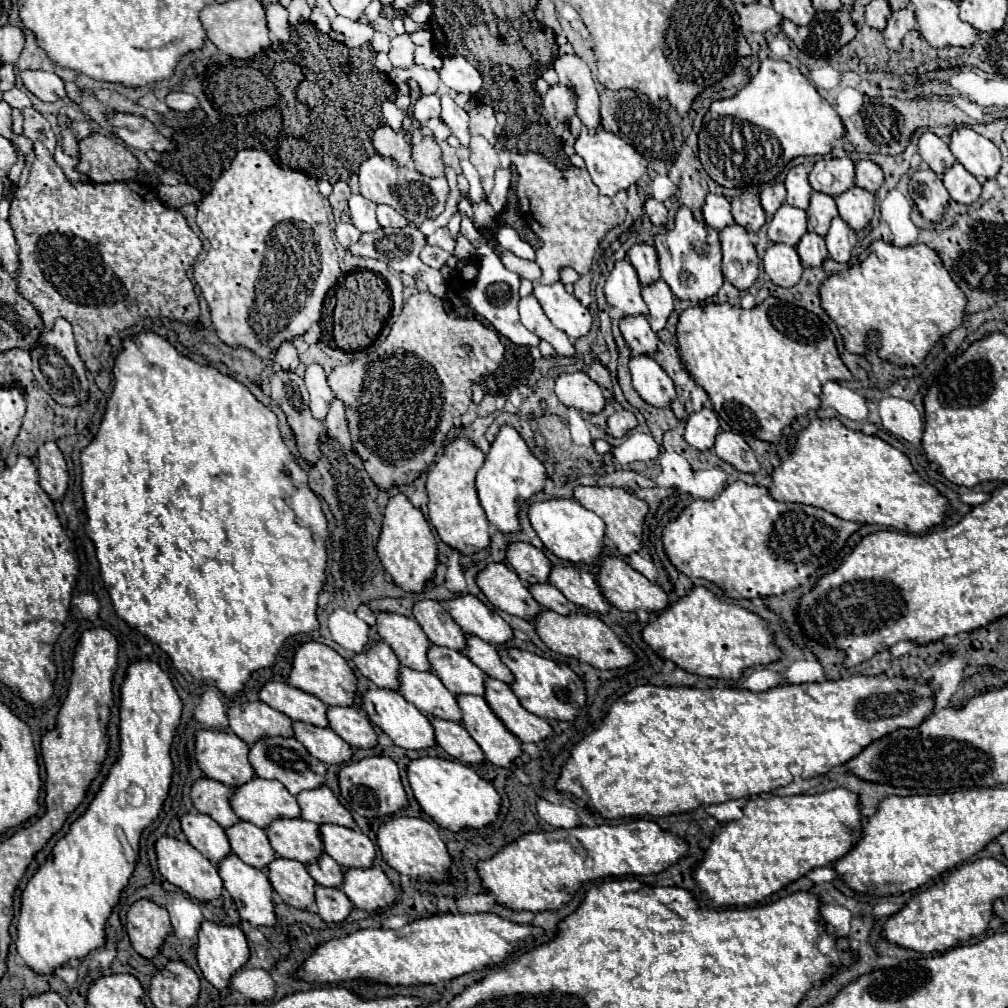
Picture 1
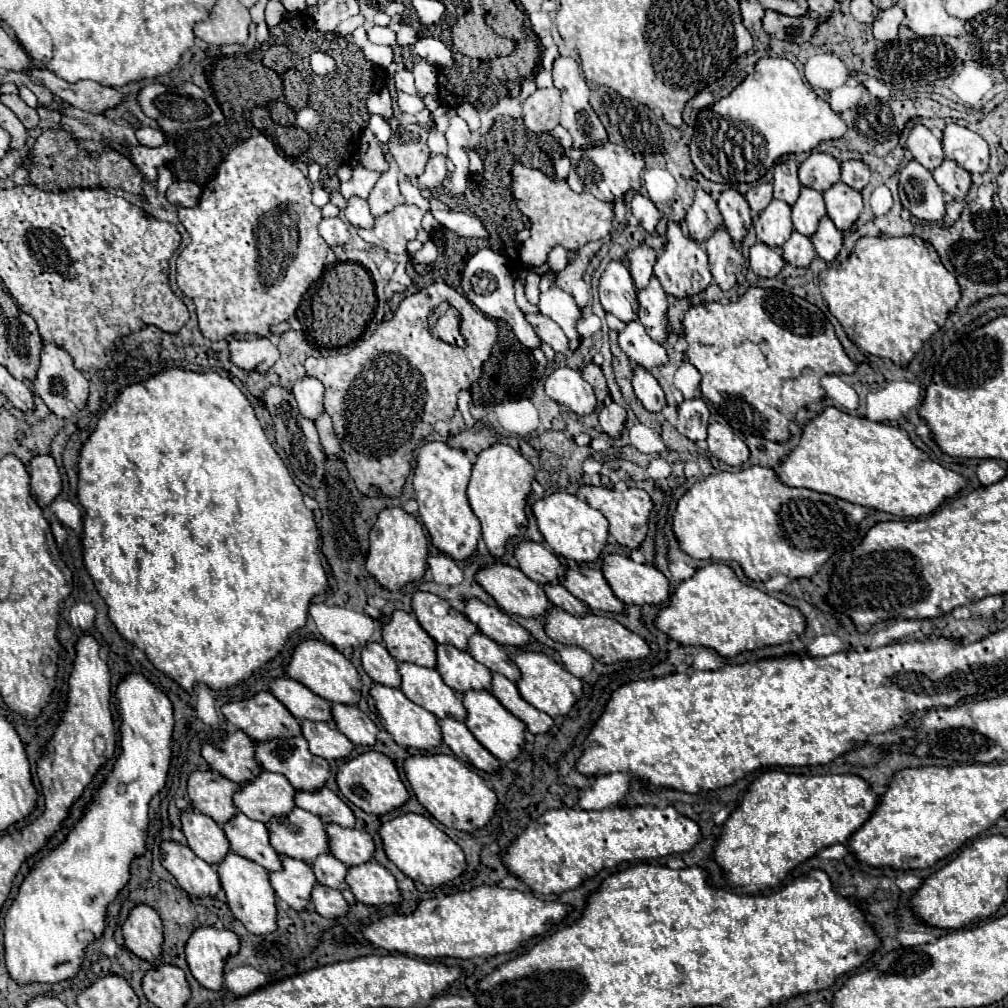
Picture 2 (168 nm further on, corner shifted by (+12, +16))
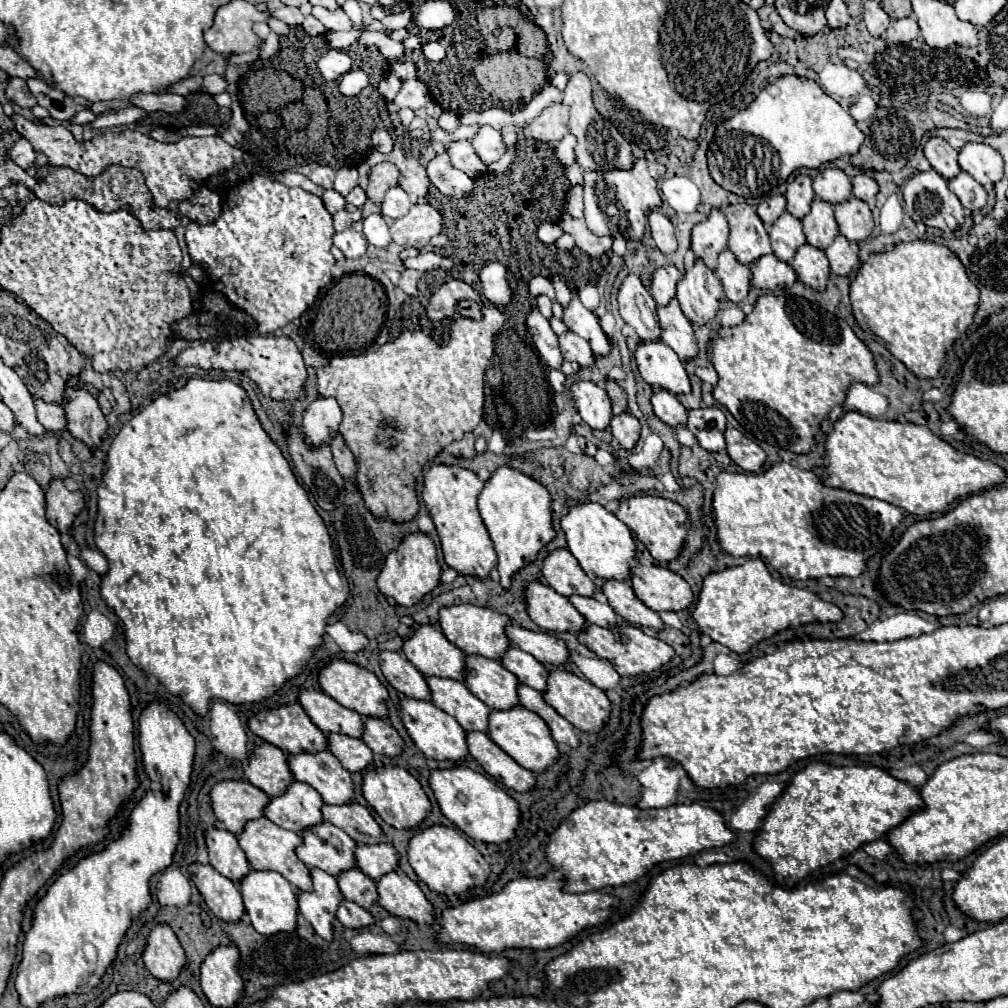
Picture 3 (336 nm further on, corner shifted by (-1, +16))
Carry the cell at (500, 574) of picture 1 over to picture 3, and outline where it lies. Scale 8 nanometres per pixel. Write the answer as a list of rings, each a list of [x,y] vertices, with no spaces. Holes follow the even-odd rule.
[[[530,582],[526,588],[528,614],[542,628],[550,632],[582,632],[588,622],[572,606],[572,602],[560,596],[550,586],[540,582]]]

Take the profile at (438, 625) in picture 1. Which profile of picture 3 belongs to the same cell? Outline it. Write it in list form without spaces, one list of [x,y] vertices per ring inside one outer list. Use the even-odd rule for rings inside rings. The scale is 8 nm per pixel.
[[[456,604],[440,610],[440,628],[444,636],[456,644],[464,654],[480,654],[490,660],[500,660],[504,652],[510,648],[510,640],[504,632],[504,628],[510,624],[510,618],[506,614],[494,612],[490,608],[480,608],[474,604]]]

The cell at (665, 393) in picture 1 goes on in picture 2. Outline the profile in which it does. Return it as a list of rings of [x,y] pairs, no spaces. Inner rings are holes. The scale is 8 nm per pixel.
[[[635,366],[633,368],[633,378],[631,378],[635,396],[643,402],[643,406],[649,412],[659,412],[665,406],[665,394],[663,388],[659,386],[657,378],[643,366]]]

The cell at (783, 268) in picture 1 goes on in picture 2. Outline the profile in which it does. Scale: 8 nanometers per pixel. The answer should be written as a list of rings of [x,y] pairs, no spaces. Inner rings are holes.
[[[755,242],[749,250],[749,266],[757,276],[773,278],[781,272],[785,260],[777,248],[767,246],[765,242]]]

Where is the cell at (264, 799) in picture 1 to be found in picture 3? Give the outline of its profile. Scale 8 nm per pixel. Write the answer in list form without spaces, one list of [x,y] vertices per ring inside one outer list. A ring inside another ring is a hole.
[[[292,782],[286,794],[272,798],[266,808],[266,818],[286,830],[302,832],[324,822],[320,812],[322,804],[322,796],[312,786]]]

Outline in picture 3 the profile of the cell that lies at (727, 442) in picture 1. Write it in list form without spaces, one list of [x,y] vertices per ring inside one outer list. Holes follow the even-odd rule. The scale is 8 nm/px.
[[[732,426],[726,428],[724,436],[726,436],[726,450],[730,458],[748,472],[760,472],[762,464],[766,462],[766,452]]]

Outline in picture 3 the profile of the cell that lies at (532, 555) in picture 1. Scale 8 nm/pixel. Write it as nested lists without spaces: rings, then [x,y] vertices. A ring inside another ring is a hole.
[[[554,550],[542,564],[542,574],[548,584],[562,596],[570,598],[572,594],[594,596],[596,586],[588,574],[580,568],[578,560],[570,550]]]

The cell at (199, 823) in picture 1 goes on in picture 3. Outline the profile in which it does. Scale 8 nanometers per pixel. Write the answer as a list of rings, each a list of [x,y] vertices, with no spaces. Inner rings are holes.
[[[222,828],[208,830],[206,846],[210,854],[210,866],[234,884],[240,884],[242,878],[250,872],[250,864],[232,832]]]

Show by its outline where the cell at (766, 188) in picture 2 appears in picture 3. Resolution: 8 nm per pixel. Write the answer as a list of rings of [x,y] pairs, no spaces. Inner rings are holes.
[[[768,196],[758,204],[758,216],[764,222],[766,228],[770,228],[786,210],[786,198],[784,196]]]

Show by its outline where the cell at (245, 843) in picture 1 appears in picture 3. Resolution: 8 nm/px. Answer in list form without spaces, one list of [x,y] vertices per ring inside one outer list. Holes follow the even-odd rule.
[[[258,818],[258,820],[250,820],[244,828],[244,832],[238,836],[238,844],[244,850],[250,866],[254,870],[274,870],[278,874],[282,874],[292,886],[296,886],[300,892],[312,892],[312,878],[310,878],[310,870],[306,868],[304,862],[300,862],[296,858],[296,848],[302,844],[302,836],[290,830],[284,830],[280,826],[276,826],[274,822],[270,822],[268,818]]]

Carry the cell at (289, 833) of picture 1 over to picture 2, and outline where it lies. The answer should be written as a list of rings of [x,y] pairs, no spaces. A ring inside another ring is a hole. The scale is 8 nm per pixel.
[[[293,808],[285,816],[275,816],[267,822],[271,846],[279,854],[311,864],[319,854],[329,852],[327,832],[319,816]]]

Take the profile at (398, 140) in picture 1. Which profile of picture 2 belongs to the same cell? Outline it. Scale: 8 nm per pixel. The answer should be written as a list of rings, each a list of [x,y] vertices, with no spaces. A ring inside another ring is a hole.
[[[365,130],[363,132],[363,142],[369,144],[367,148],[367,154],[363,156],[363,164],[375,172],[387,172],[387,162],[385,162],[385,156],[381,152],[381,144],[379,140],[375,138],[375,134],[371,130]]]

